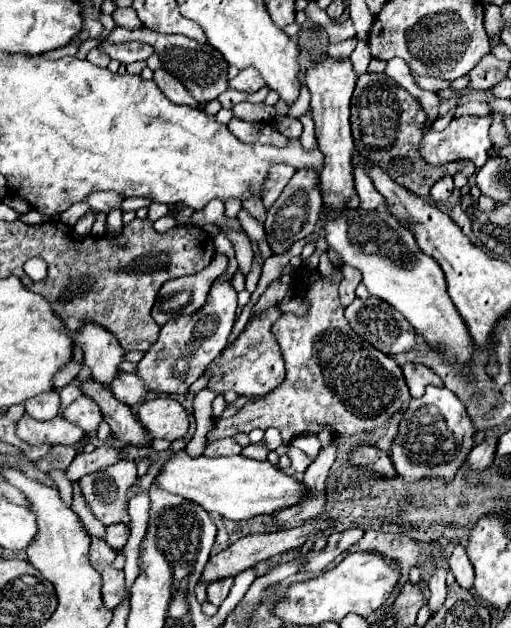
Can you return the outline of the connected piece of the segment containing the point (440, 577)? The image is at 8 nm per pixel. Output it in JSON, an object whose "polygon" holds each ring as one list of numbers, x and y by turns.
{"polygon":[[437,566,431,580,429,580,429,590,431,590,431,598,427,602,427,606,431,608,431,612,437,612,443,602,445,602,445,594,447,594,447,588,445,588,445,576,449,572,449,566]]}

